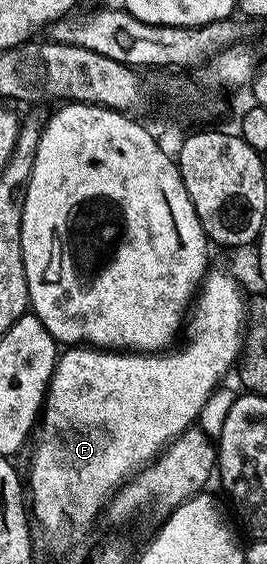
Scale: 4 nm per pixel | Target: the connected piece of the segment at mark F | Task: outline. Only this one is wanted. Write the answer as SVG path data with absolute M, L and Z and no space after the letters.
M209 271L204 279L200 281L200 287L190 305L190 315L186 320L186 332L192 340L184 344L177 352L173 350L159 350L157 352L131 352L129 350L105 350L97 346L72 346L59 353L56 361L56 369L52 375L52 380L48 383L48 394L42 409L42 419L38 424L38 434L40 441L36 444L36 449L32 452L32 465L26 472L26 496L30 501L30 516L35 527L40 528L48 536L68 536L71 532L80 532L83 528L88 528L96 520L99 512L105 511L109 500L117 490L128 483L141 468L147 467L155 461L156 457L172 443L177 440L186 429L193 427L199 419L202 406L206 406L206 398L221 383L220 380L228 371L237 367L240 358L240 349L244 346L244 325L246 323L246 296L240 293L240 284L228 272Z

